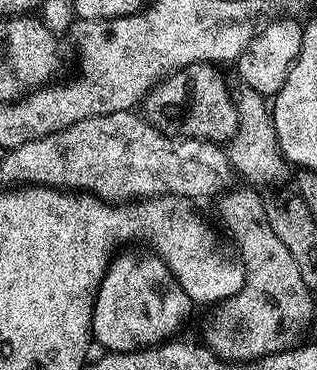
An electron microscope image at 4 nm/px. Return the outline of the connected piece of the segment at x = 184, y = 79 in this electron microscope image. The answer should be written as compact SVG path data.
M194 64L168 75L162 85L163 92L154 93L156 102L167 108L173 107L179 100L178 135L189 140L211 140L218 145L230 142L237 136L239 106L236 97L231 97L226 78L219 72L222 71L214 64Z

